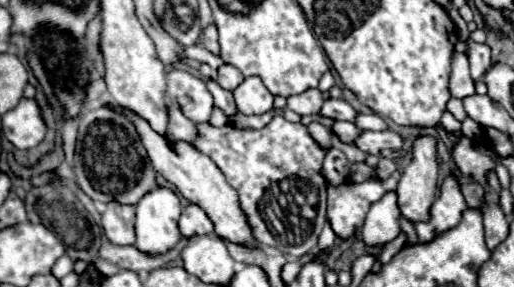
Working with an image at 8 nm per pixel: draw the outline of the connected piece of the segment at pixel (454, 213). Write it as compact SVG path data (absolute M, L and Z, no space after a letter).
M449 175L443 181L441 193L431 207L431 219L427 223L415 223L419 243L429 243L437 235L457 227L465 209L467 209L467 205L465 205L465 199L463 199L461 191L459 191L457 179Z

